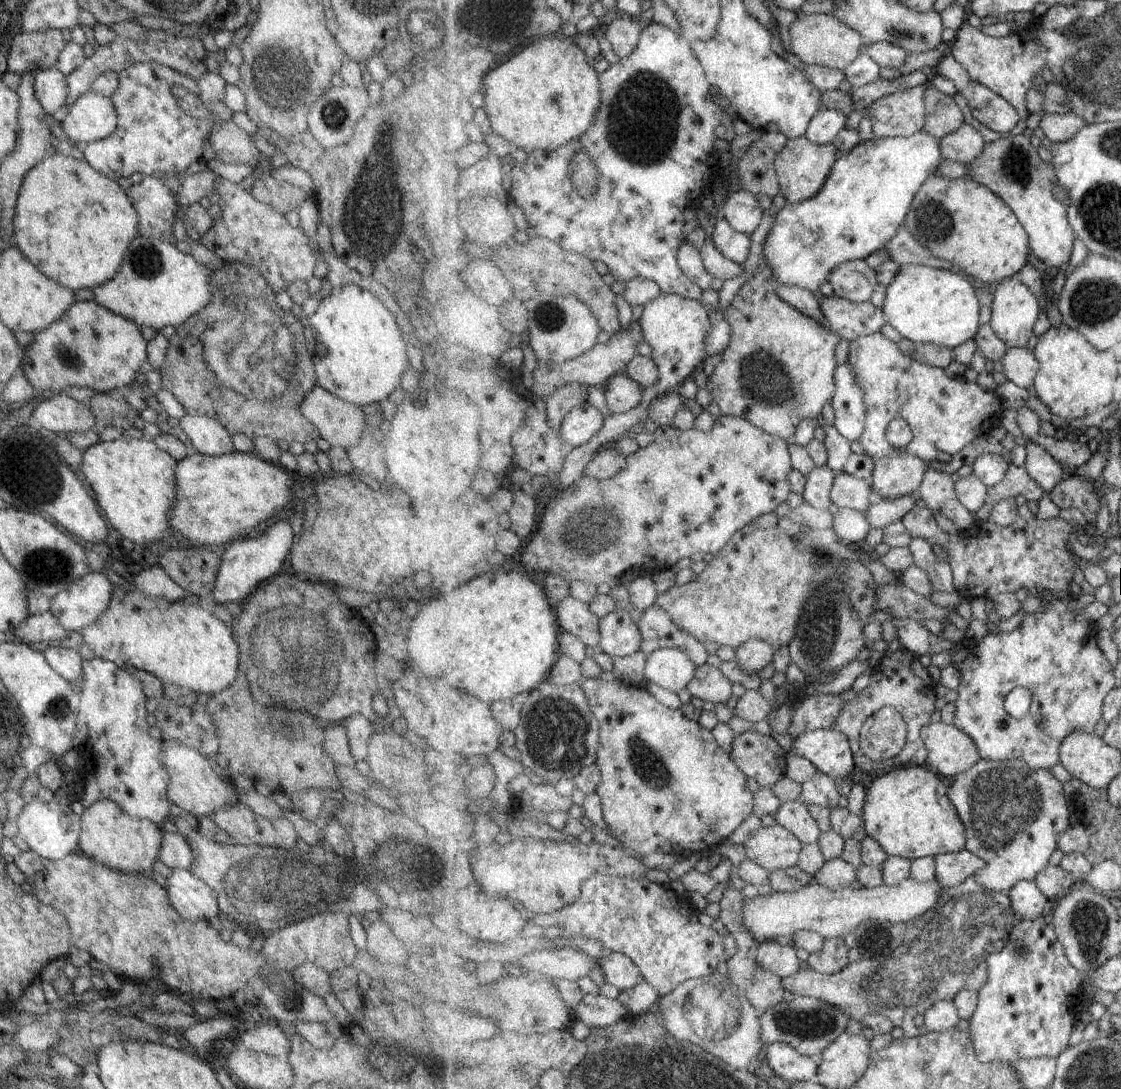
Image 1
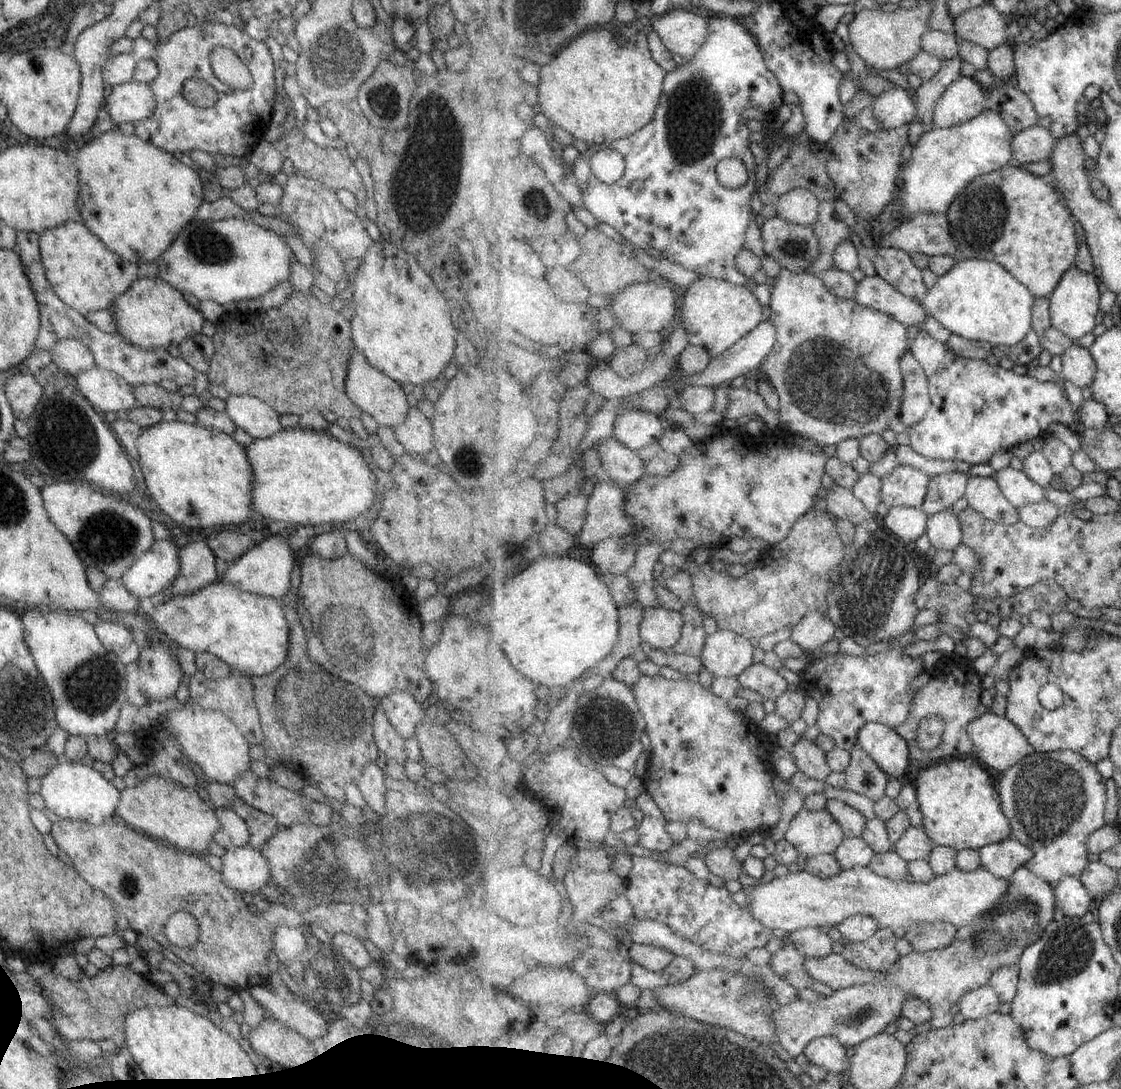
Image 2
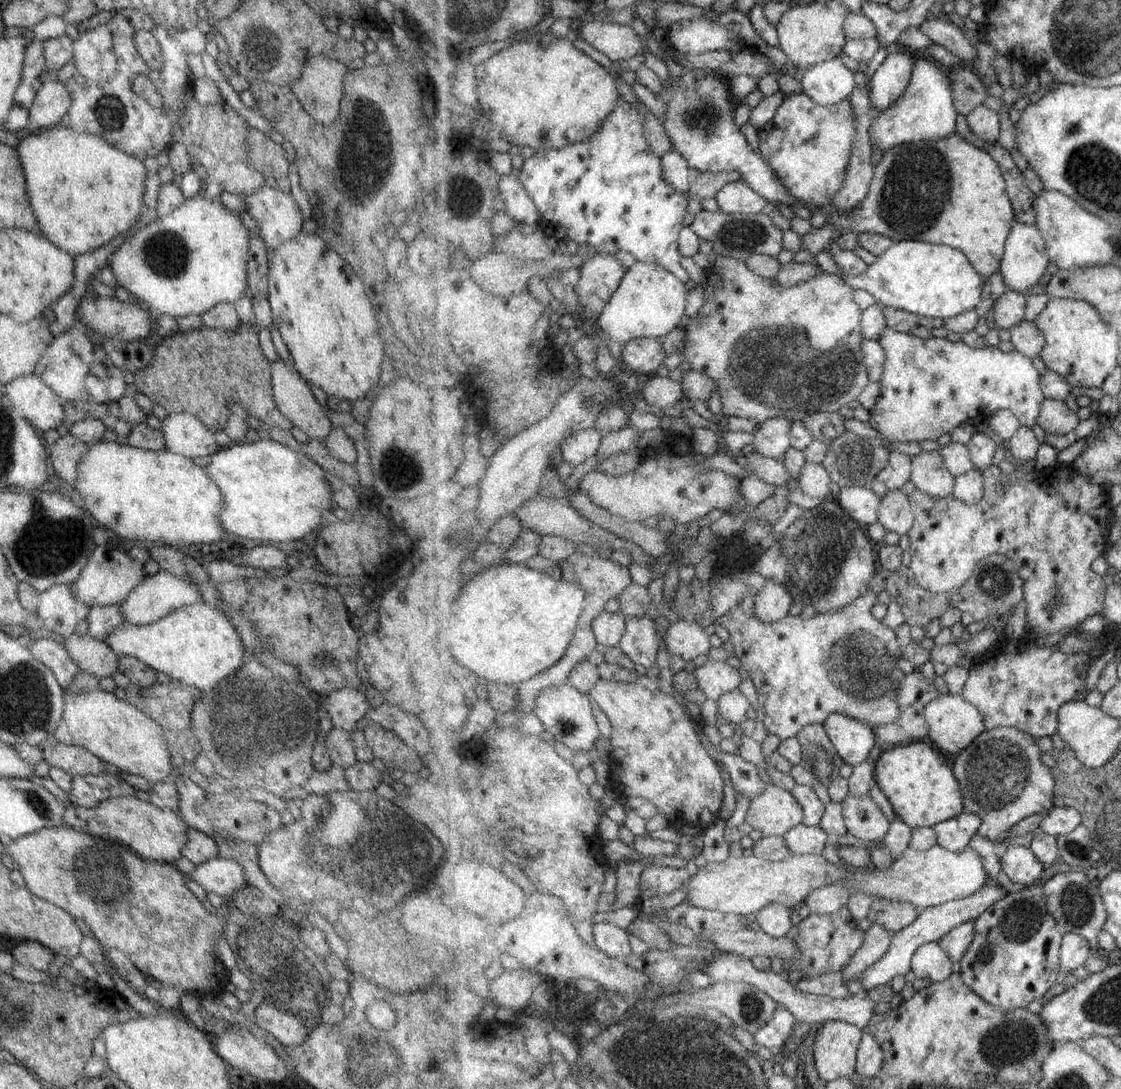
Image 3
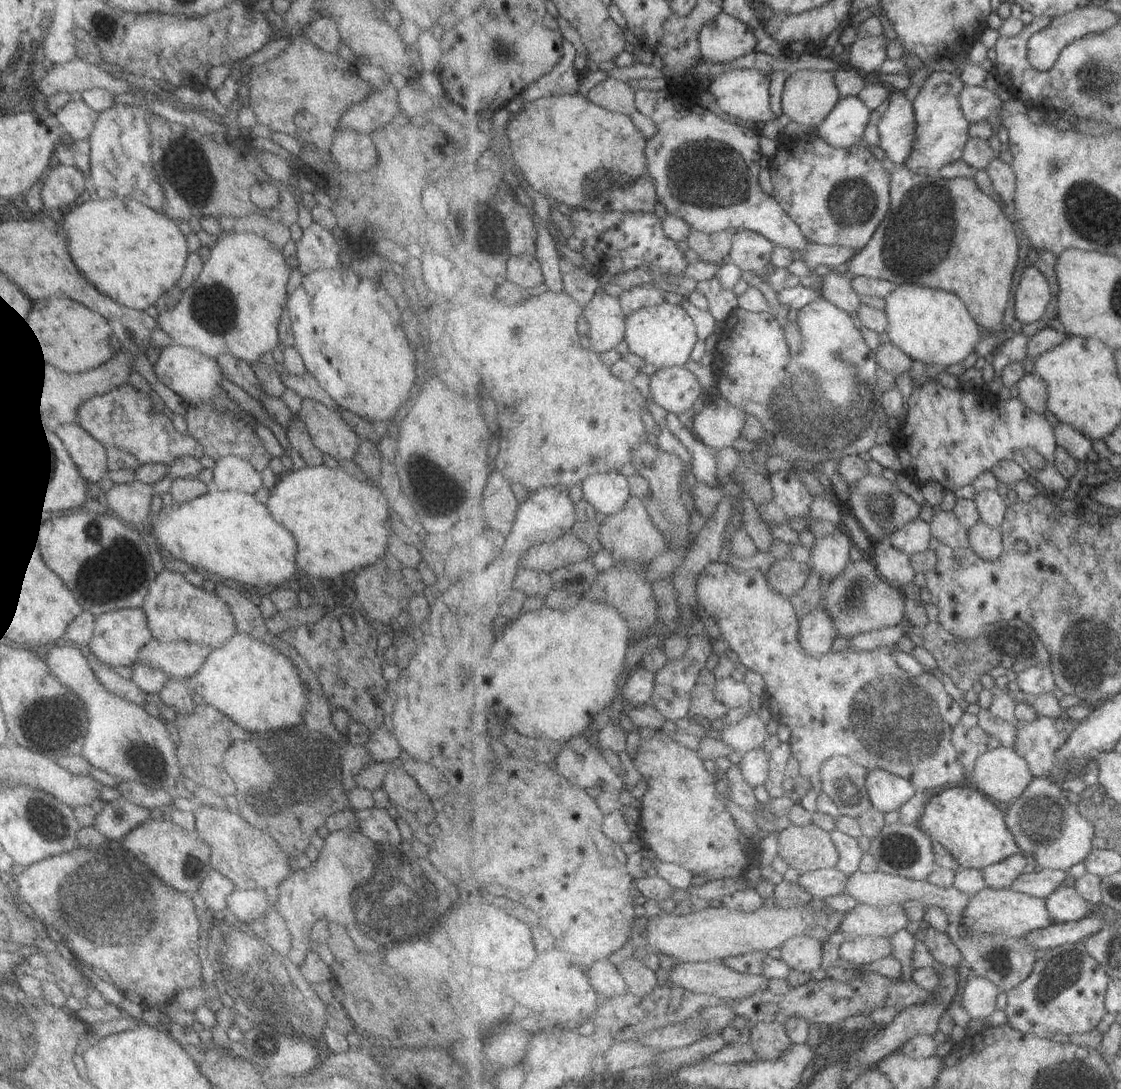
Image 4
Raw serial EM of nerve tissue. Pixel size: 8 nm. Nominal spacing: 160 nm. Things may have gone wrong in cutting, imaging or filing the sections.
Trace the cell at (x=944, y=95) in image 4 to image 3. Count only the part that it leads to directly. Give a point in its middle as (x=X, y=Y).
(x=927, y=111)

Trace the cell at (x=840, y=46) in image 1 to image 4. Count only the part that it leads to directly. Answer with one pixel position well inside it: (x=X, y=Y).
(x=810, y=97)

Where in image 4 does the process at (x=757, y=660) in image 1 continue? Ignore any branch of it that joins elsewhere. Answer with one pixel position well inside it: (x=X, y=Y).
(x=818, y=632)

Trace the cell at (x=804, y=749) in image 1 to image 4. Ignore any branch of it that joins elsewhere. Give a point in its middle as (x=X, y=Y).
(x=889, y=792)

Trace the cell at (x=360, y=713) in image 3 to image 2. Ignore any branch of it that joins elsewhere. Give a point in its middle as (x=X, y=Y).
(x=403, y=712)

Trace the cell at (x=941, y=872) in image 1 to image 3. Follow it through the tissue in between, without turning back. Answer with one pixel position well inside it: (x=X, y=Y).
(x=954, y=834)

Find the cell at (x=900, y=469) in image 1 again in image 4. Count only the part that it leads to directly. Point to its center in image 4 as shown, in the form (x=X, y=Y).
(x=915, y=538)

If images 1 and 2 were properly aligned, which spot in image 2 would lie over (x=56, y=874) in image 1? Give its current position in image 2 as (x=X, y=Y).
(x=97, y=850)

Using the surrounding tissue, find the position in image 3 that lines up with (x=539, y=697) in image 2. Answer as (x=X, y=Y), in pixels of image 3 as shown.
(x=491, y=692)

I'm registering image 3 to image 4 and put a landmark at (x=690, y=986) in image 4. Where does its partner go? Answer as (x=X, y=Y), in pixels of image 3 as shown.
(x=674, y=941)

